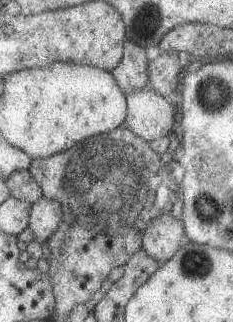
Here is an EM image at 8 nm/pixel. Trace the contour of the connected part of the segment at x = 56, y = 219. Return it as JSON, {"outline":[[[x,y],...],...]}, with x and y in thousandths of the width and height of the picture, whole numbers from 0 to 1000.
{"outline":[[[176,615],[137,655],[129,708],[142,714],[150,748],[167,755],[202,752],[206,742],[258,705],[275,683],[270,643],[253,627]]]}

